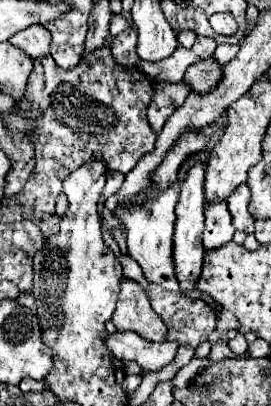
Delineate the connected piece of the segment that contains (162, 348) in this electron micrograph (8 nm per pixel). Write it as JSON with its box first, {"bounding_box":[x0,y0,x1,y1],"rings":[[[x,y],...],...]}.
{"bounding_box":[106,332,178,372],"rings":[[[116,332],[106,338],[108,350],[122,362],[136,362],[142,372],[158,372],[164,366],[172,364],[178,344],[162,342],[154,344],[140,338],[136,332]]]}

